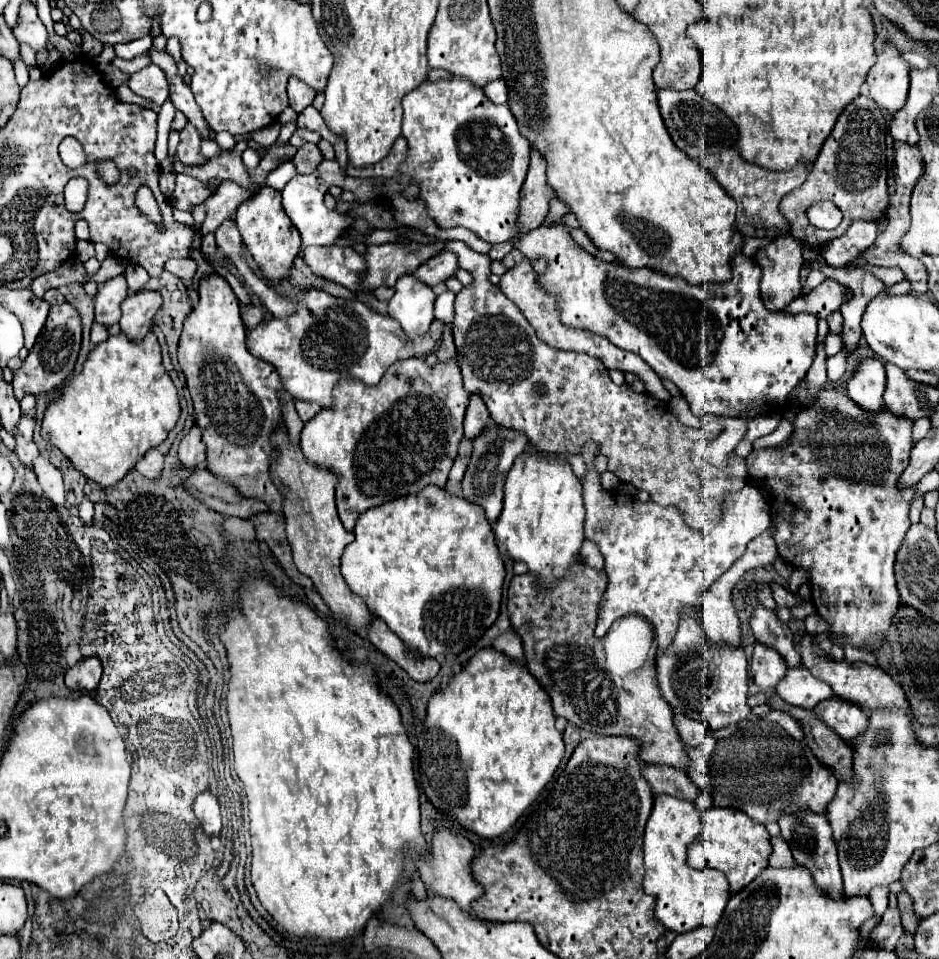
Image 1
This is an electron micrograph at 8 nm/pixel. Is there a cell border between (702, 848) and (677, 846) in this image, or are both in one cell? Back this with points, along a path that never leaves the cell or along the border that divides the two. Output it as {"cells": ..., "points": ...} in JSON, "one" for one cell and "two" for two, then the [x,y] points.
{"cells":"two","points":[[703,814],[702,831],[697,839],[689,845],[687,863],[695,869],[713,868],[722,871],[726,875],[732,893]]}

